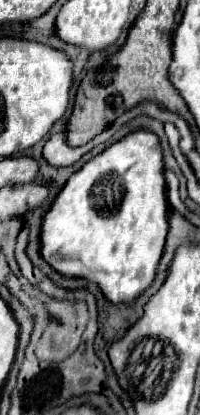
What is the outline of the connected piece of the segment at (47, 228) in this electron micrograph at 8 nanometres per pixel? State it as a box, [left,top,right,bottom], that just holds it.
[40,132,168,304]

